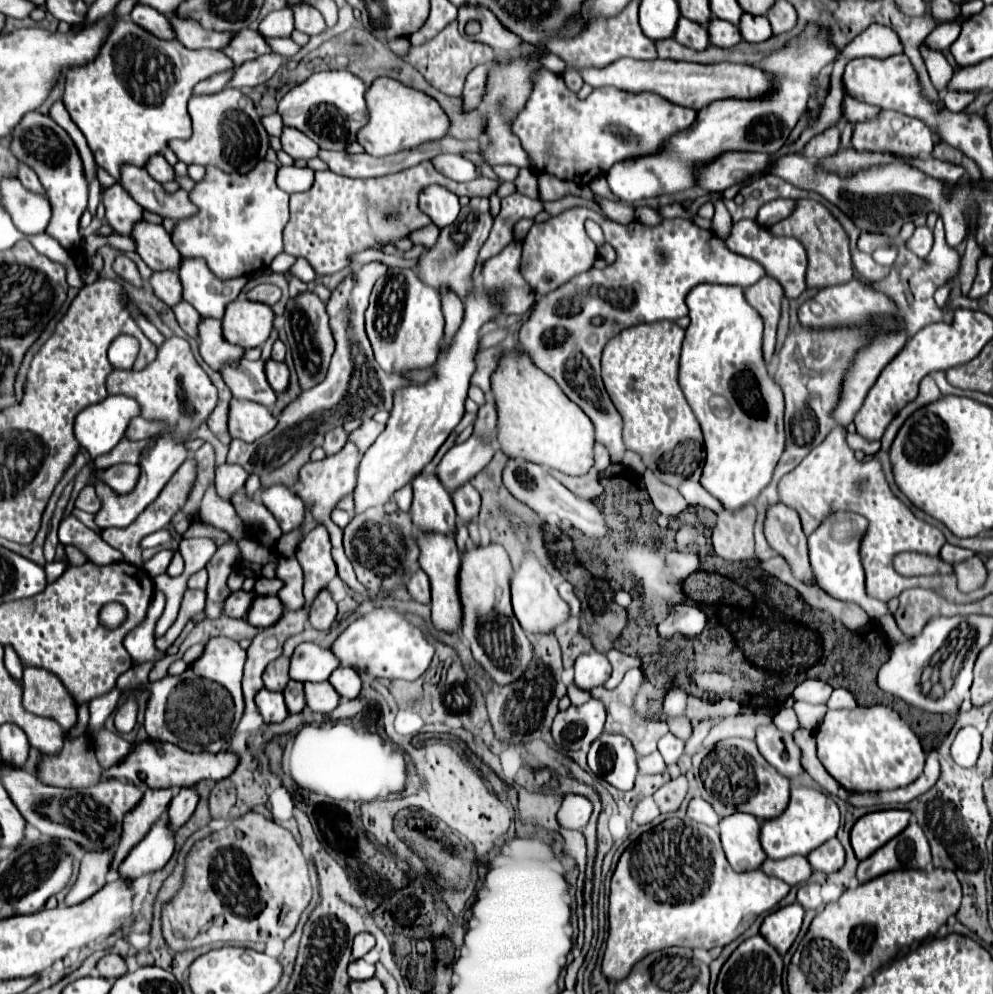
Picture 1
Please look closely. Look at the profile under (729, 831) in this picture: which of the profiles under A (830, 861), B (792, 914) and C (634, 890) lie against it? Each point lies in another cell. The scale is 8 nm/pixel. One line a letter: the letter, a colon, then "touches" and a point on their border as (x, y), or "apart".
A: apart
B: apart
C: touches (734, 869)

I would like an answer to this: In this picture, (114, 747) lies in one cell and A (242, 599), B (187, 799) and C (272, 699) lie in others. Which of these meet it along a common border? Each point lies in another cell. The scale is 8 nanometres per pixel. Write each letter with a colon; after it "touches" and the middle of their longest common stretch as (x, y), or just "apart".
A: apart
B: apart
C: apart

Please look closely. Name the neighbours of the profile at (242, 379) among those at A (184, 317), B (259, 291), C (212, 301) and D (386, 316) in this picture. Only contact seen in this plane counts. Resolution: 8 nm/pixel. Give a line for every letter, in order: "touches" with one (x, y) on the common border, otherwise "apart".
A: apart
B: apart
C: apart
D: apart

